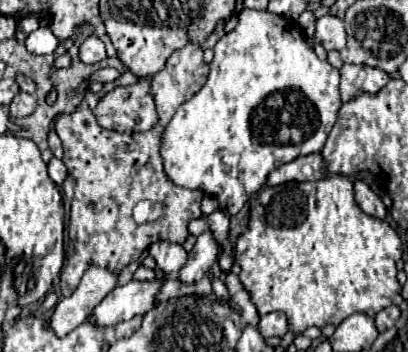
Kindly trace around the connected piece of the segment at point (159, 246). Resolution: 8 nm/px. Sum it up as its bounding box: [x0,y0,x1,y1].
[148,241,188,273]

